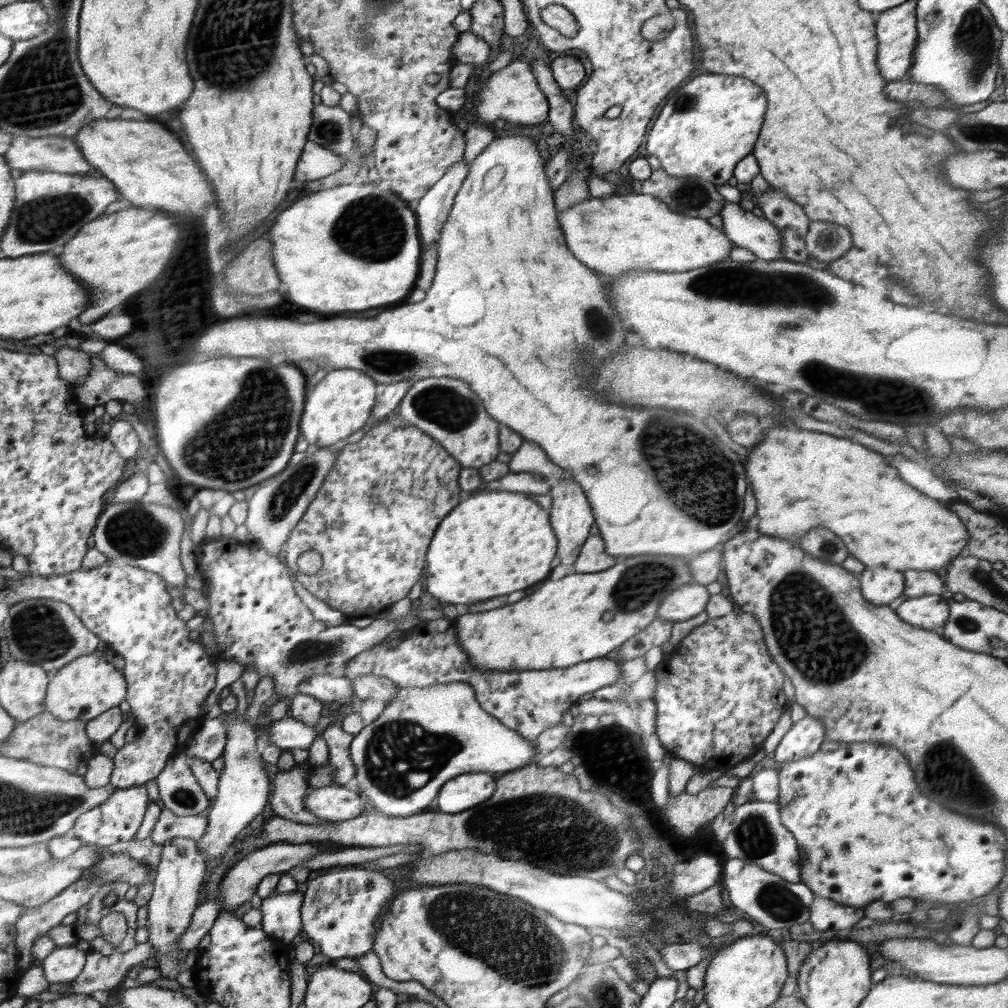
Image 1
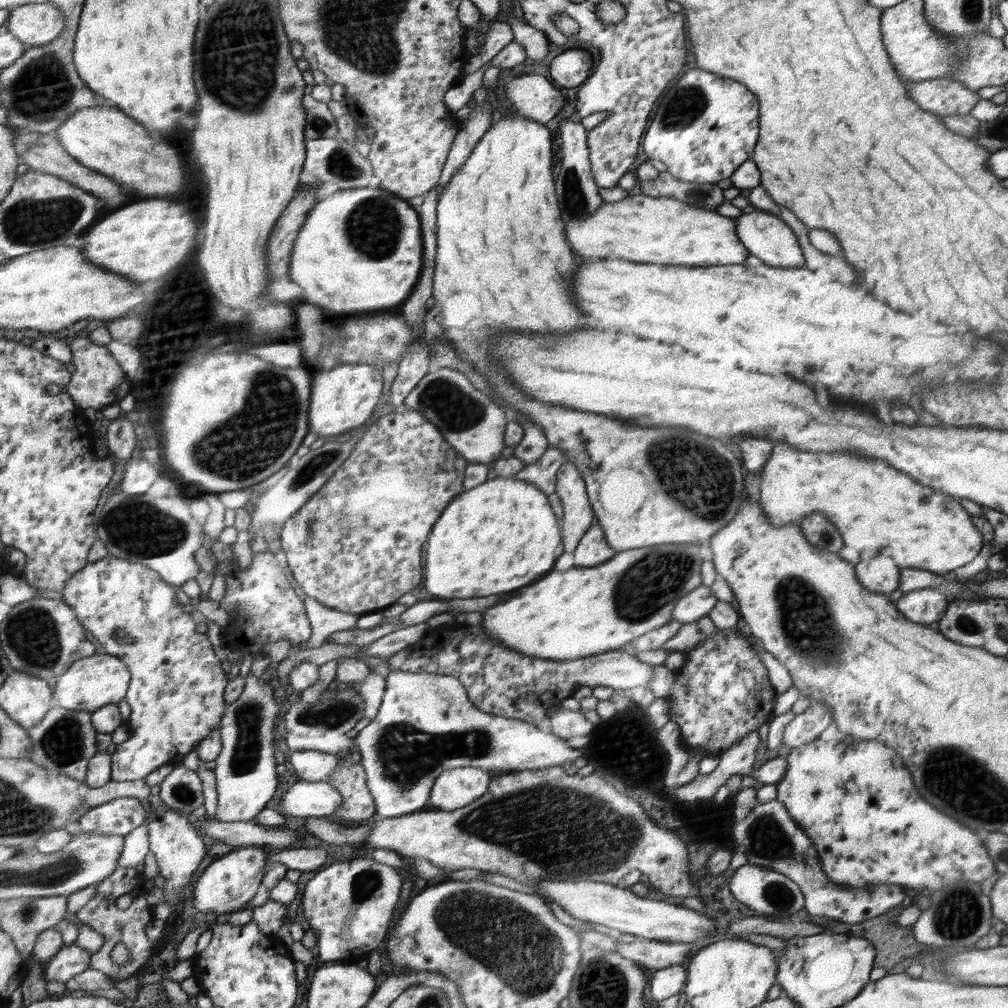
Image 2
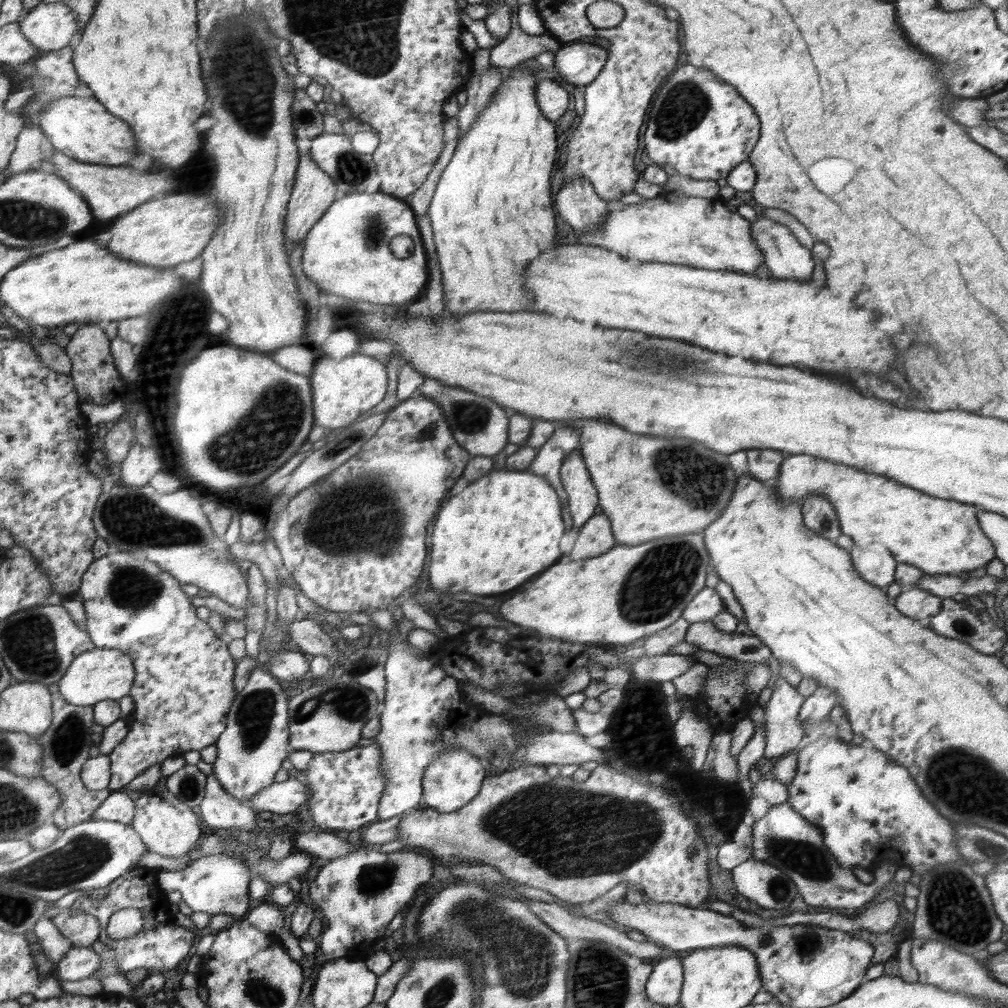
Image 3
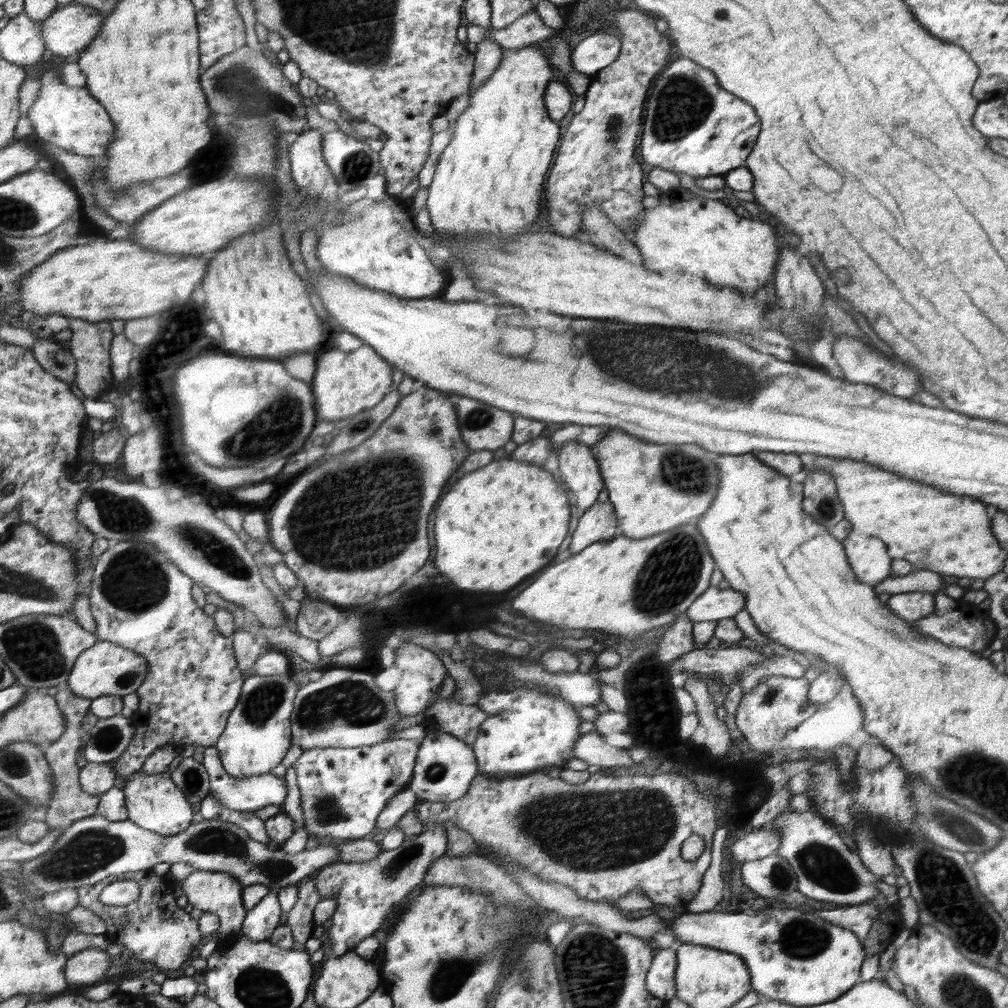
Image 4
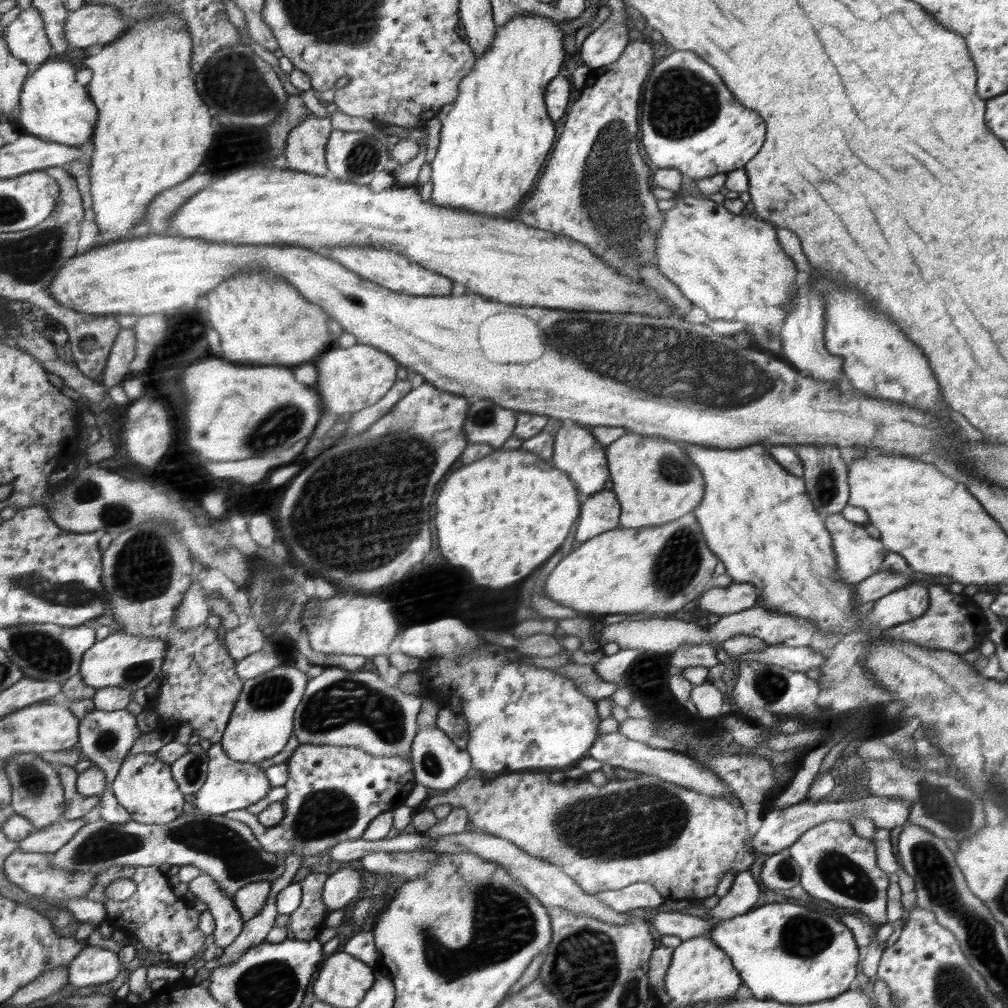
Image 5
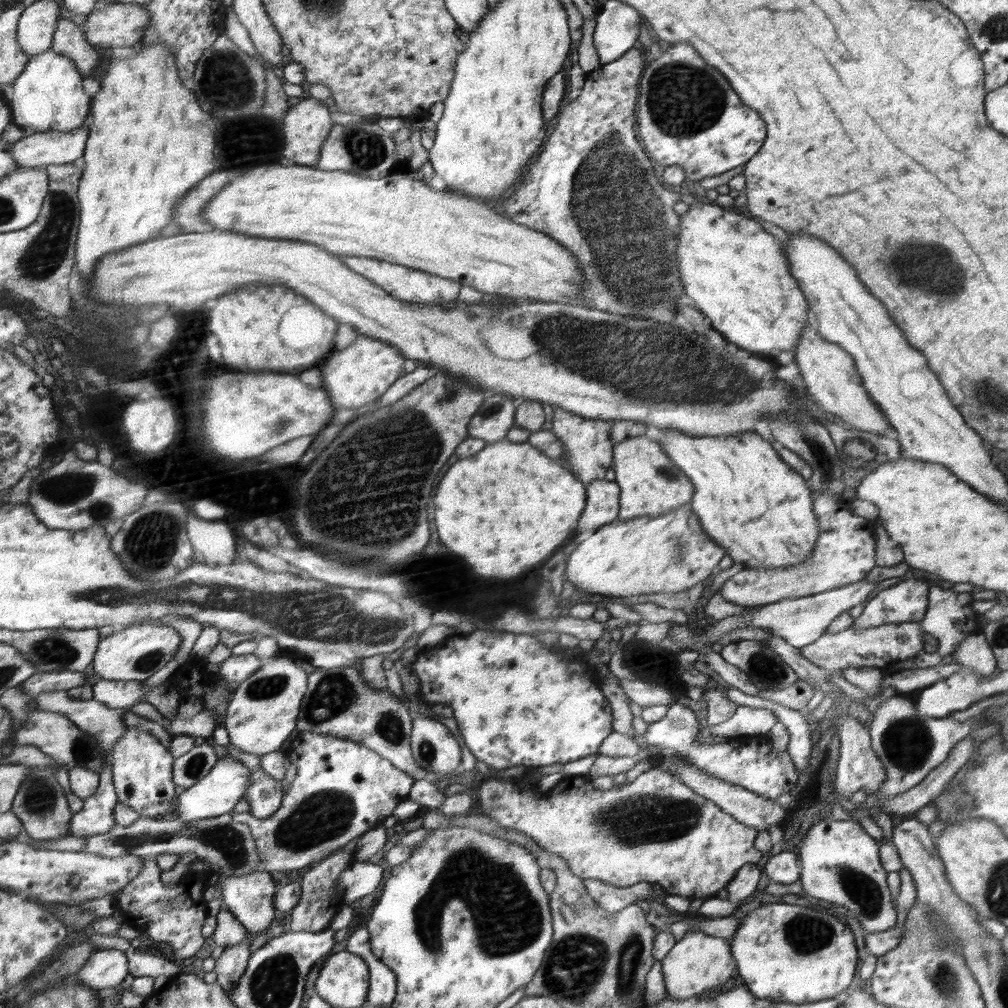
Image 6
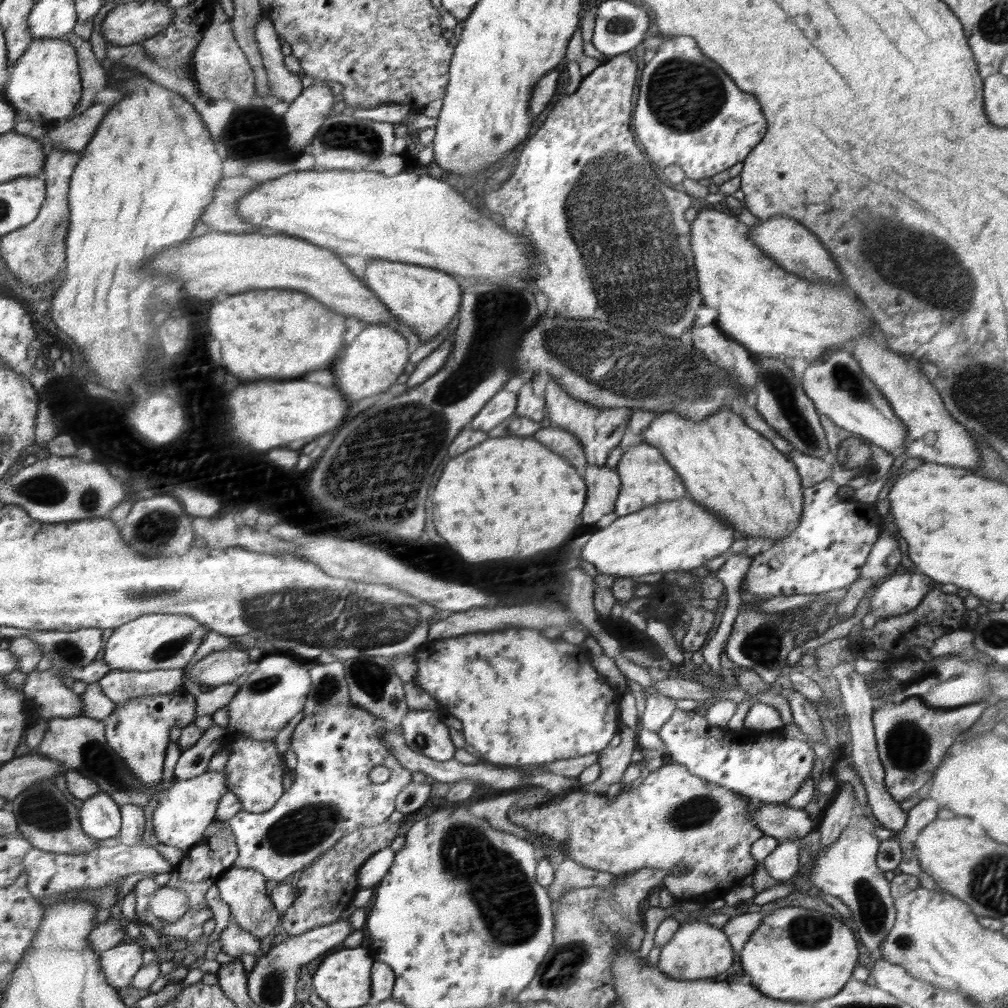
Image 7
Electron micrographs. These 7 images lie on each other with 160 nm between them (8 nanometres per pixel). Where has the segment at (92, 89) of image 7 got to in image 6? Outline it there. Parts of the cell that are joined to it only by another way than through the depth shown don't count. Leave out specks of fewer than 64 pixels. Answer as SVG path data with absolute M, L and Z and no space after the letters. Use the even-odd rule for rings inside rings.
M59 18L59 28L55 32L51 49L72 59L84 78L95 71L99 61L99 53L87 41L82 26L74 24L72 19Z

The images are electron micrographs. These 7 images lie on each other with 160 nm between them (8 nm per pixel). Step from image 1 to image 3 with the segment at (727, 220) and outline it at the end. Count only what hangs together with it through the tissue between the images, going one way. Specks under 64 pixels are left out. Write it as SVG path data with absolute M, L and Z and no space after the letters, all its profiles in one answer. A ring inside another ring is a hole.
M760 215L751 224L752 241L764 255L764 262L772 276L812 280L812 271L816 268L812 252L799 244L786 226Z

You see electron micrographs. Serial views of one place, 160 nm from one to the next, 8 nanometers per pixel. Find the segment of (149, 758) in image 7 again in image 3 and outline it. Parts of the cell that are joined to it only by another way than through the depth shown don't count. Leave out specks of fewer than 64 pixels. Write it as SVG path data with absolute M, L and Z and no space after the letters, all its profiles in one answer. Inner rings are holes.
M159 782L154 787L134 796L136 802L135 818L131 825L148 846L148 851L168 858L186 857L200 838L198 816L186 803L180 802L168 788Z

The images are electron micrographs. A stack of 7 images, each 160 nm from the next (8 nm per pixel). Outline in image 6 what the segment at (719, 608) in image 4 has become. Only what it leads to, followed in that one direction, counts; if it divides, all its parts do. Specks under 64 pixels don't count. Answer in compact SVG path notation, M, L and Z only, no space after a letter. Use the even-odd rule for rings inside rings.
M827 490L813 494L812 508L820 529L815 547L808 558L794 566L780 568L743 568L719 589L724 600L738 606L759 606L785 598L800 598L832 590L842 585L862 581L874 568L877 521L867 520L847 512L848 503L830 496Z

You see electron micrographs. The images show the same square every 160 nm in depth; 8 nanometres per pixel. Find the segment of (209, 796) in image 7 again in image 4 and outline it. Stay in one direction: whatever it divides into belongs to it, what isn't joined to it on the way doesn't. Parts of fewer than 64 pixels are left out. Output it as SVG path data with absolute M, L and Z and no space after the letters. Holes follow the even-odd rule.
M215 745L206 747L203 754L203 765L209 776L209 795L216 797L224 806L232 810L253 812L272 804L283 806L286 794L288 794L285 778L277 778L270 773L252 775L252 777L232 777L223 766L222 756Z

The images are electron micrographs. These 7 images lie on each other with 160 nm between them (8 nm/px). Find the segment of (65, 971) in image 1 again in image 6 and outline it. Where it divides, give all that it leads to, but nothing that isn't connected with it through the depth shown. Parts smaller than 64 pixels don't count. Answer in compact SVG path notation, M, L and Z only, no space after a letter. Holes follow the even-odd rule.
M116 949L96 951L77 972L79 980L88 987L99 990L122 984L130 973L126 952Z

